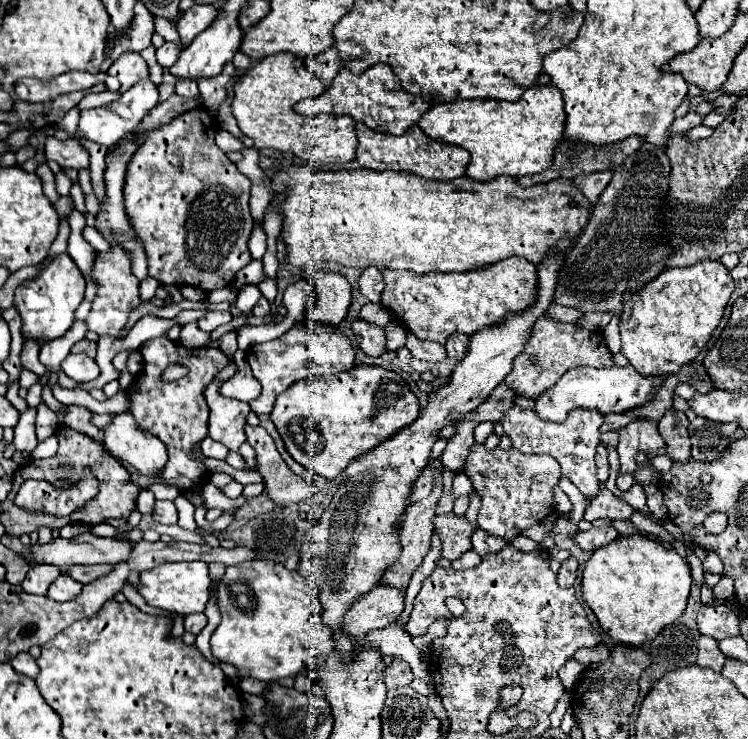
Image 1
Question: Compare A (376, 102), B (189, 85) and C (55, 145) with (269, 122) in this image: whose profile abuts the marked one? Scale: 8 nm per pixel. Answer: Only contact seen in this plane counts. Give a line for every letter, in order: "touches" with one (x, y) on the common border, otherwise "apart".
A: touches (321, 113)
B: apart
C: apart

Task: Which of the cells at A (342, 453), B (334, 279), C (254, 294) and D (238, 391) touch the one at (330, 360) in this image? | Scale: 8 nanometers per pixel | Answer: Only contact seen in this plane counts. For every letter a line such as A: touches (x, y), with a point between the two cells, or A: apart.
A: touches (308, 378)
B: touches (320, 322)
C: apart
D: touches (254, 377)

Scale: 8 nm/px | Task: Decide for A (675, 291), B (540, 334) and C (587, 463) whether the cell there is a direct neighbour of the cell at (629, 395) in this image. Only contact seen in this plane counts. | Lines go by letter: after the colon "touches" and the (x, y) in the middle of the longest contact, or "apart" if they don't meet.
A: touches (642, 374)
B: touches (571, 369)
C: touches (567, 415)

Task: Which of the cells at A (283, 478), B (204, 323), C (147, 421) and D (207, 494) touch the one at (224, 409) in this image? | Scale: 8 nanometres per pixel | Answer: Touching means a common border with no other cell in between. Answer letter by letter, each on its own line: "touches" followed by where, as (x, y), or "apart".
A: touches (245, 433)
B: apart
C: touches (205, 399)
D: apart

